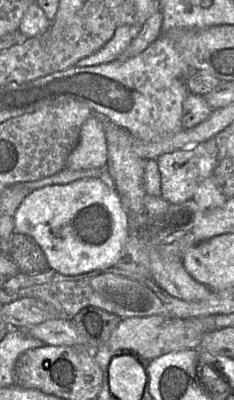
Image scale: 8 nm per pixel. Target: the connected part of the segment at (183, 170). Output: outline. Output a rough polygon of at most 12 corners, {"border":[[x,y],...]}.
{"border":[[215,137],[160,156],[161,197],[189,201],[218,162]]}

